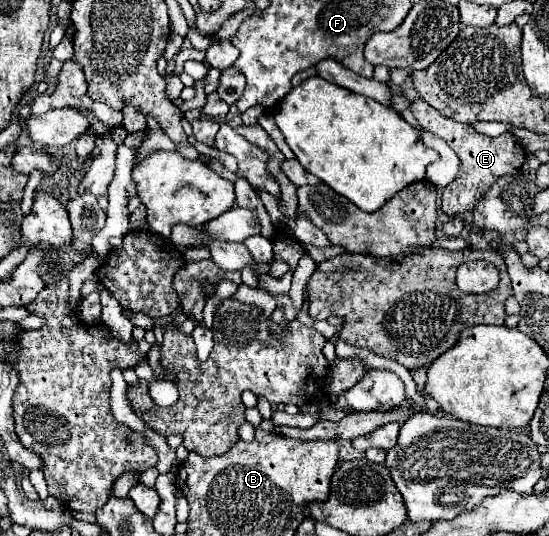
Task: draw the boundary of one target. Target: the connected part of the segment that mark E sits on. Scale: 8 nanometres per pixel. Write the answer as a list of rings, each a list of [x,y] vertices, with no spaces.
[[[416,99],[412,103],[412,113],[414,113],[414,117],[420,121],[420,125],[424,129],[428,129],[430,133],[442,137],[448,143],[448,147],[460,159],[460,167],[458,167],[456,179],[442,193],[442,211],[446,215],[458,215],[458,213],[464,213],[464,211],[472,211],[476,201],[480,199],[480,195],[500,175],[508,175],[512,171],[518,171],[522,167],[522,163],[526,161],[526,153],[524,153],[522,145],[512,135],[508,135],[508,133],[502,133],[498,137],[480,135],[470,125],[458,123],[454,119],[448,119],[448,117],[440,115],[436,109],[430,109],[422,99]]]

